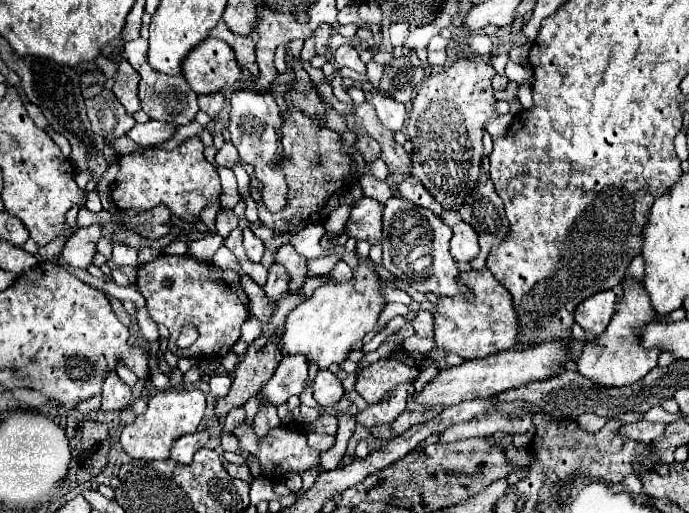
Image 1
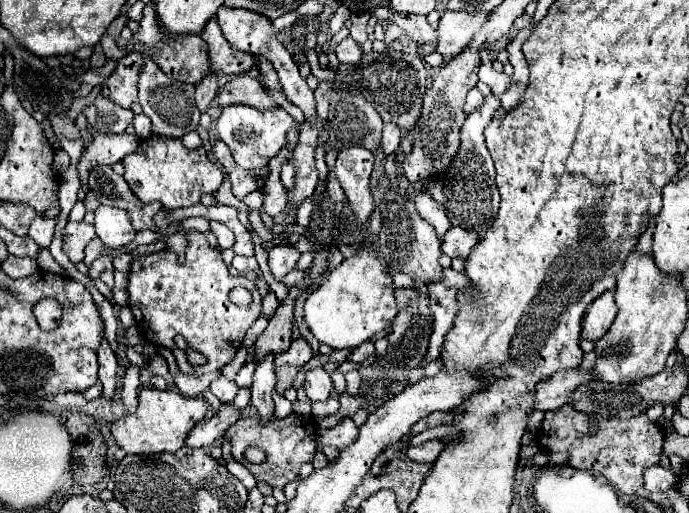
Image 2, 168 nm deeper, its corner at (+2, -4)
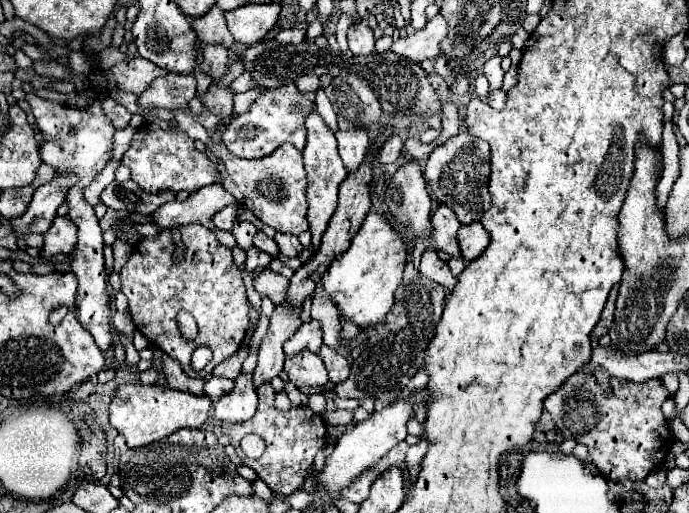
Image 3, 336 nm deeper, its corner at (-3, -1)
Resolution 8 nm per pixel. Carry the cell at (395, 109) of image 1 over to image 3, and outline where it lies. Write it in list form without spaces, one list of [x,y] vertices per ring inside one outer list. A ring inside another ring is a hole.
[[[394,135],[390,141],[386,141],[386,145],[382,147],[380,151],[380,163],[386,165],[386,163],[394,163],[398,159],[402,151],[402,139],[398,135]]]

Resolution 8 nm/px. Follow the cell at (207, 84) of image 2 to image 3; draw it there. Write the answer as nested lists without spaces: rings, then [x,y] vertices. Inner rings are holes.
[[[210,45],[204,47],[204,63],[202,71],[208,73],[212,79],[220,79],[228,67],[228,49],[224,45]]]

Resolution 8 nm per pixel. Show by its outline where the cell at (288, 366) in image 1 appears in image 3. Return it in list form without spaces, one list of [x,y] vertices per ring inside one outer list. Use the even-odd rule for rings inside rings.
[[[310,319],[308,323],[302,323],[300,329],[284,343],[286,355],[296,355],[302,349],[310,349],[318,353],[322,347],[322,327],[316,319]]]

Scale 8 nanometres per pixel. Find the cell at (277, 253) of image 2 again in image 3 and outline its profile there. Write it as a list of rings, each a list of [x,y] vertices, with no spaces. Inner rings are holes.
[[[276,233],[274,235],[274,239],[276,239],[276,243],[278,243],[278,247],[280,247],[280,255],[286,255],[286,257],[296,257],[298,255],[298,251],[302,251],[302,245],[300,245],[300,241],[298,241],[298,237],[296,235],[292,235],[292,233]]]

